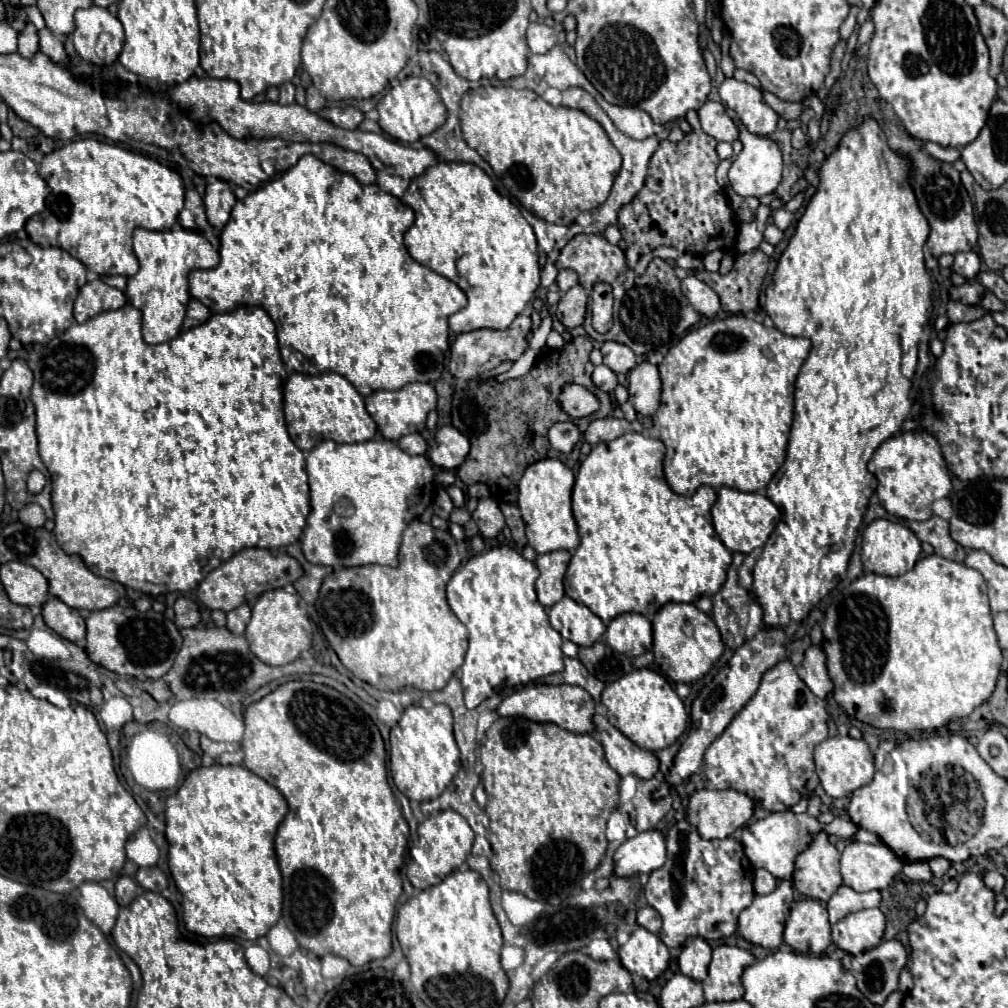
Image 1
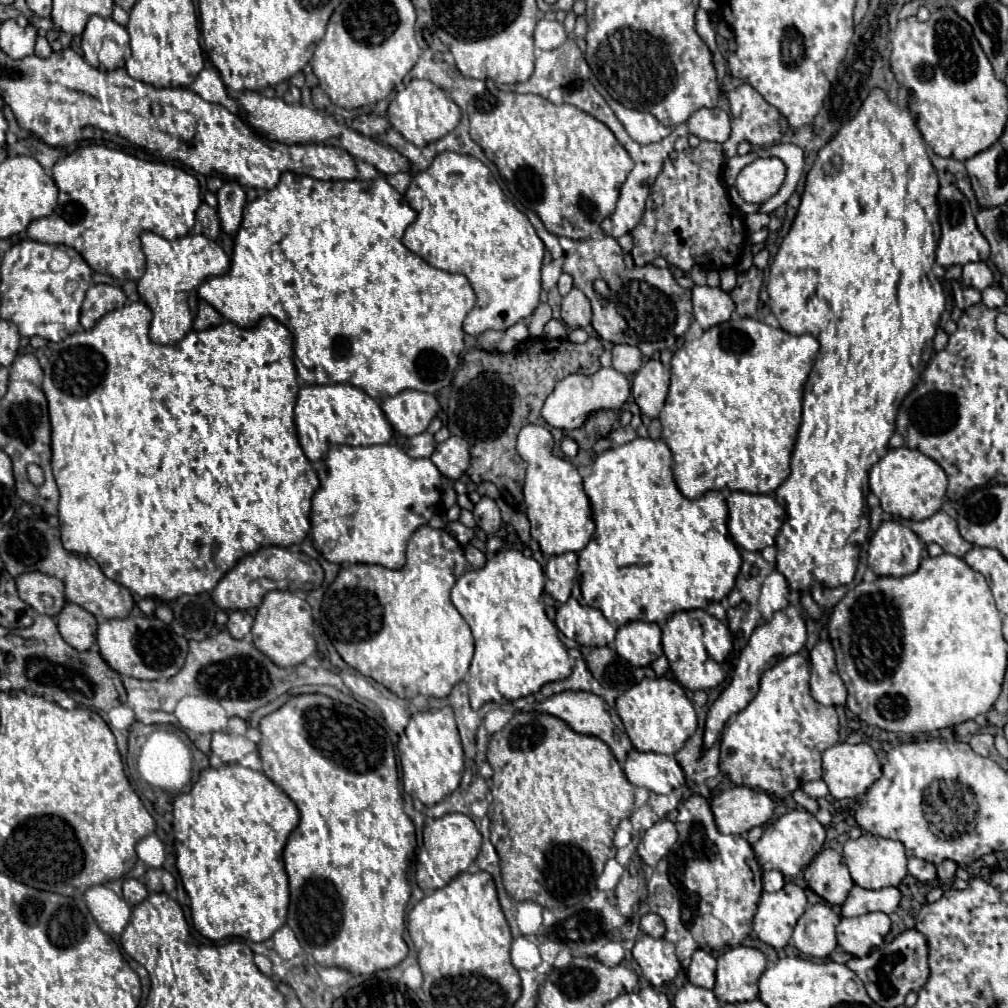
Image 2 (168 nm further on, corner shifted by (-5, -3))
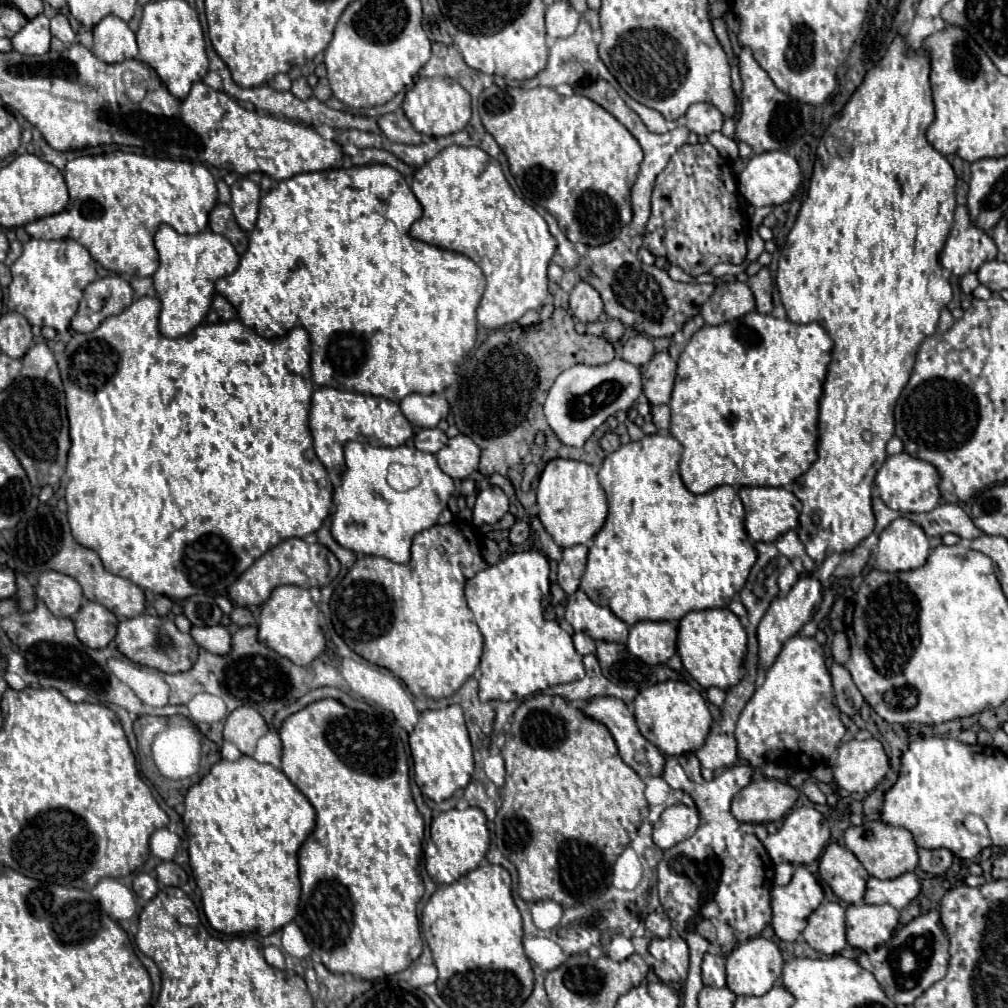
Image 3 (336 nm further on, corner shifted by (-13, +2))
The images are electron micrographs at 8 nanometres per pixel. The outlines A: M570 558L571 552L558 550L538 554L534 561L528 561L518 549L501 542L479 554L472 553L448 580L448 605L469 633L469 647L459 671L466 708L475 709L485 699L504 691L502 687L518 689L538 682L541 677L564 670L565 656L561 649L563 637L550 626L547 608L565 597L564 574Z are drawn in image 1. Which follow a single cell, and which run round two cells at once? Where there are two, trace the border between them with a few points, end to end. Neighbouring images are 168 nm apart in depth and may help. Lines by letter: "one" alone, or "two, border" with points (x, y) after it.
A: two, border (533, 561), (539, 572), (533, 583), (533, 589), (537, 600), (546, 608)

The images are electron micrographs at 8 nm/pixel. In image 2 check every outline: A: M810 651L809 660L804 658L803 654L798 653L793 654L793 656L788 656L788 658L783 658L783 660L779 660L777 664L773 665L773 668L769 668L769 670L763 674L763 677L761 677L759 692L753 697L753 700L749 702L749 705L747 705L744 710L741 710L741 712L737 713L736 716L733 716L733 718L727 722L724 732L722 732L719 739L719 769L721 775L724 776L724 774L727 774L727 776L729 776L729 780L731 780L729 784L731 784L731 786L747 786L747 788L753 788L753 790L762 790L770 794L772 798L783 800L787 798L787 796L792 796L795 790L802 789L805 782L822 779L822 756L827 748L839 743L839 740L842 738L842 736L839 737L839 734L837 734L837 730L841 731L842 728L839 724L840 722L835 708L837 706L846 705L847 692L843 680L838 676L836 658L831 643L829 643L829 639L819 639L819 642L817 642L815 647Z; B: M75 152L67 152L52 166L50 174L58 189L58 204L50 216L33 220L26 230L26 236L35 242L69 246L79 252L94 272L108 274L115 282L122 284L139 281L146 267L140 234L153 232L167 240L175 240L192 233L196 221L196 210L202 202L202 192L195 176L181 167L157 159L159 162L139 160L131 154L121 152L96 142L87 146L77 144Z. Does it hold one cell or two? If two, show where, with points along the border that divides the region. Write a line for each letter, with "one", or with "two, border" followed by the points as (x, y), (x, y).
A: two, border (809, 660), (810, 695), (825, 705), (833, 705), (835, 707)
B: one

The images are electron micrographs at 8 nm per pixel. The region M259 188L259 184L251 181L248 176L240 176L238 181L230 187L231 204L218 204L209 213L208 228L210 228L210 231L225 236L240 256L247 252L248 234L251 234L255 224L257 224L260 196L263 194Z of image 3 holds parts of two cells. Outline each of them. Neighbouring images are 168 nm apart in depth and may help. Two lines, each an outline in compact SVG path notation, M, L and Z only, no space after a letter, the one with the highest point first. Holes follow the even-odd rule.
M240 176L230 187L234 218L248 234L251 234L257 224L260 196L263 194L259 188L259 184L251 181L248 176Z
M218 204L209 213L208 228L213 233L218 233L227 238L233 244L238 255L242 256L247 252L249 238L234 218L231 204Z

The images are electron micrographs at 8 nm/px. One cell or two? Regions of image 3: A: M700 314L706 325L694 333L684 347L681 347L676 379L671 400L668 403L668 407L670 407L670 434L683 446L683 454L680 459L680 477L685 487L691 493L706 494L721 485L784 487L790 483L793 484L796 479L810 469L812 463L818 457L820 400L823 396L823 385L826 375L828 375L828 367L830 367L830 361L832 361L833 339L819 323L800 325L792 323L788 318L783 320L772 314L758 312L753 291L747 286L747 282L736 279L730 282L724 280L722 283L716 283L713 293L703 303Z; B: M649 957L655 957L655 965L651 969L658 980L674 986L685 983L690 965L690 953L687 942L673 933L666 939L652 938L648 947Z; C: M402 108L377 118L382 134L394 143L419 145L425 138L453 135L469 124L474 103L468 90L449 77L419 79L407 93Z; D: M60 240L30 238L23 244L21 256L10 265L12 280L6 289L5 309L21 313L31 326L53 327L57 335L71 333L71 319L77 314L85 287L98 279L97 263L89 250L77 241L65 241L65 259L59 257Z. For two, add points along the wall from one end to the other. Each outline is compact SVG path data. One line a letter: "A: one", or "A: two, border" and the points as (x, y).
A: two, border (755, 310), (750, 310), (721, 324), (706, 325)
B: one
C: two, border (402, 108), (401, 110), (406, 118), (425, 137)
D: one

